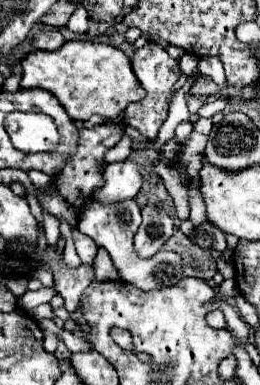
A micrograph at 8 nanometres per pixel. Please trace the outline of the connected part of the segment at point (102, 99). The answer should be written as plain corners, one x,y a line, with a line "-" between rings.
69,40
53,52
35,50
21,60
21,68
21,88
43,88
51,92
73,120
85,122
93,114
113,120
123,114
127,104
145,96
143,86
131,70
129,58
121,50
103,42

